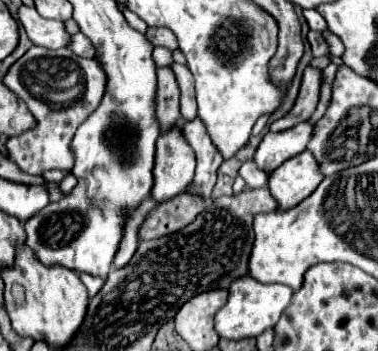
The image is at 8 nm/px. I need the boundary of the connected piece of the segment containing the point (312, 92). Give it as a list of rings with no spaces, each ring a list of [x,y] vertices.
[[[307,67],[303,71],[299,97],[297,97],[293,109],[285,117],[281,117],[279,121],[271,123],[269,127],[270,131],[279,132],[288,127],[293,127],[297,123],[301,123],[301,121],[307,121],[311,117],[311,113],[315,111],[315,107],[317,107],[319,85],[321,85],[321,71],[313,69],[313,67]]]

